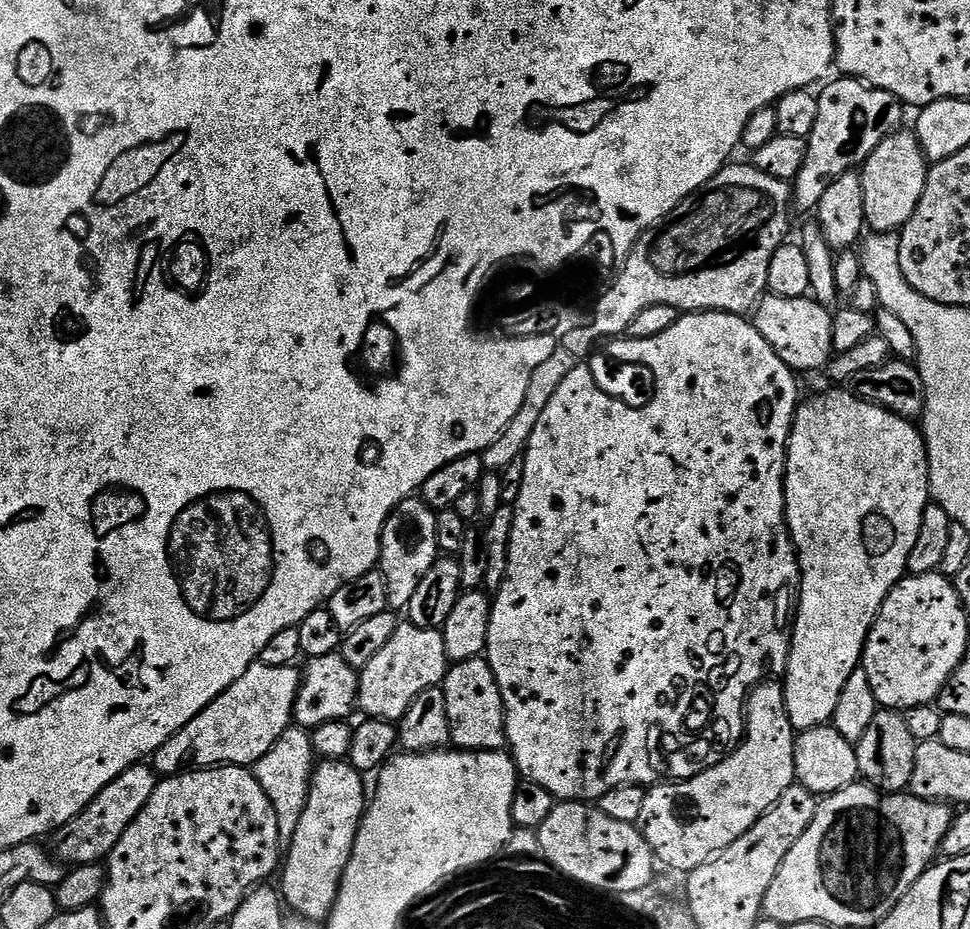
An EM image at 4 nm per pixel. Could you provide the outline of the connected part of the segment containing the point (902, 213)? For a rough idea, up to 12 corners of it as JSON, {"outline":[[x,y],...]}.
{"outline":[[915,131],[887,136],[862,165],[864,219],[899,233],[930,161]]}

